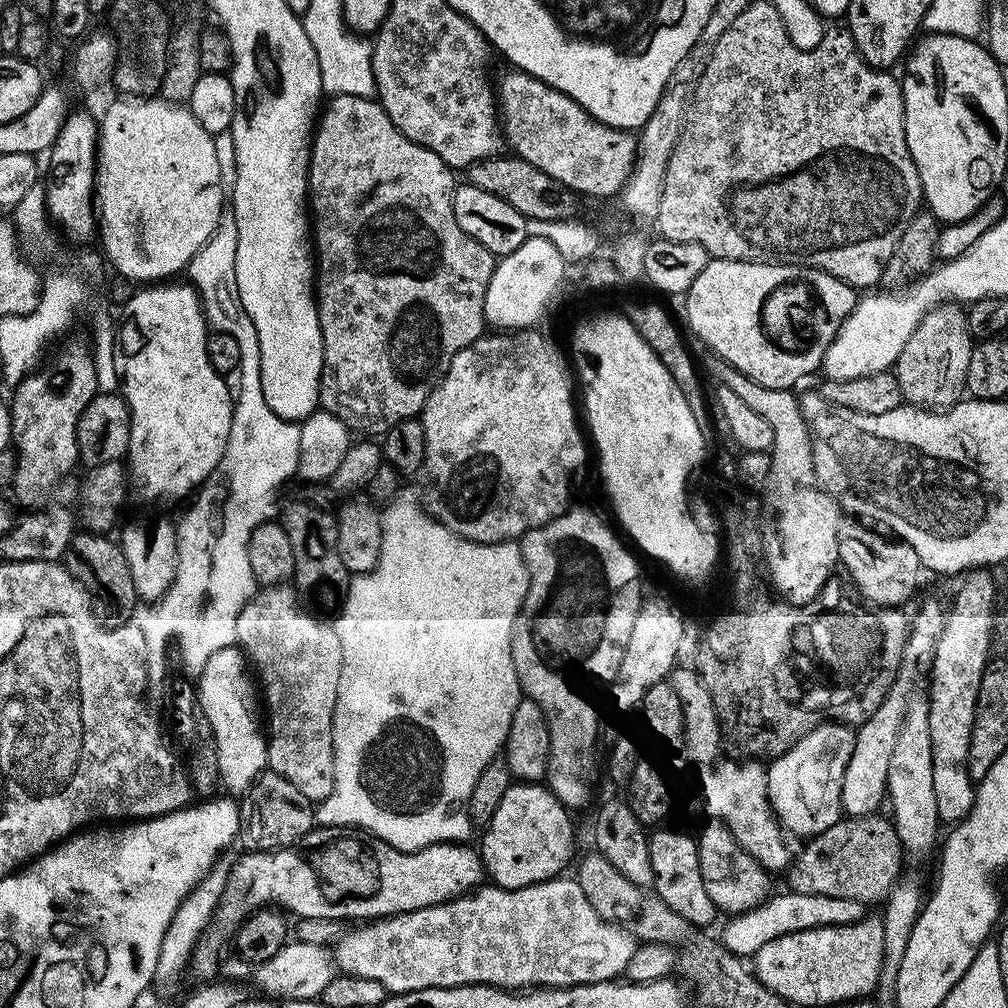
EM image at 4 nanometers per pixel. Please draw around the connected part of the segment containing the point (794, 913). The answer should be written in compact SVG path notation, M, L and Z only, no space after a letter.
M789 890L783 893L769 897L759 907L752 908L748 912L733 915L722 932L722 938L720 938L723 947L733 955L748 958L761 949L766 942L773 941L776 937L817 926L851 924L862 919L866 912L865 905L846 898L816 894L804 895Z

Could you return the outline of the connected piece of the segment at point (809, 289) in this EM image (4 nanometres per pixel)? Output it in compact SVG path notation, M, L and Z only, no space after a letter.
M712 258L702 274L694 278L682 303L684 316L688 319L687 331L692 331L716 355L717 361L734 366L767 388L792 390L803 376L823 365L825 350L830 342L834 342L844 320L857 306L858 292L821 268L797 266L792 262Z

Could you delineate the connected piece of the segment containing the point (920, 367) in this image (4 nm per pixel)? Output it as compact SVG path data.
M945 302L929 310L914 334L910 334L910 342L902 346L902 354L898 354L894 365L894 375L898 378L904 400L917 408L929 410L953 408L960 403L968 386L966 370L970 370L973 347L968 318L959 303Z

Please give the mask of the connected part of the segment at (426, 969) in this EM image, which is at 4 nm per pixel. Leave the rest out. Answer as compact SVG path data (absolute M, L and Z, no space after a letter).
M557 878L555 880L543 880L540 884L531 884L525 888L497 888L495 886L481 886L466 896L454 900L447 900L445 904L438 906L426 906L422 910L403 912L397 916L381 918L375 922L365 923L354 932L348 932L339 937L334 944L334 959L337 969L341 973L362 978L374 978L374 982L382 982L389 993L414 992L427 988L457 988L463 984L489 984L495 988L507 988L509 990L528 990L533 986L542 988L568 988L572 984L597 984L603 980L616 980L620 975L627 973L628 963L636 953L638 941L620 925L604 920L586 902L586 894L582 894L582 886L575 878Z

